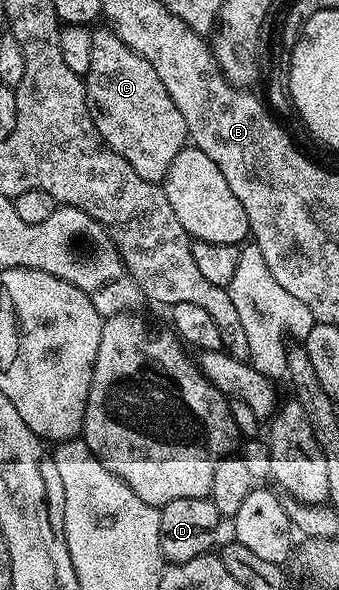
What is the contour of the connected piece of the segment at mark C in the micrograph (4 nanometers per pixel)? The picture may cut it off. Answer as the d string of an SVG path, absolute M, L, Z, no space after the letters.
M108 26L95 27L92 31L92 62L88 65L84 77L86 85L86 101L94 119L96 130L109 148L116 150L140 178L161 185L166 179L168 166L172 166L172 158L187 147L186 123L184 114L176 110L176 102L168 98L168 90L164 90L164 82L156 75L156 70L148 66L148 62L136 50L132 50Z

